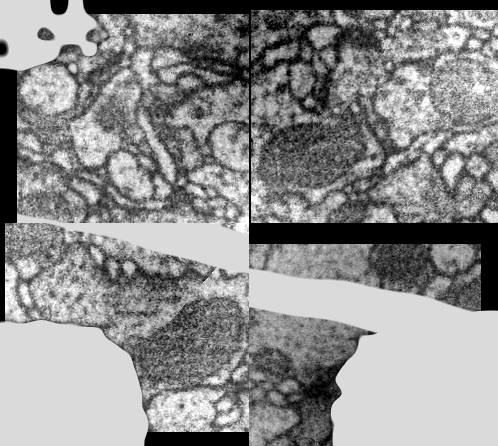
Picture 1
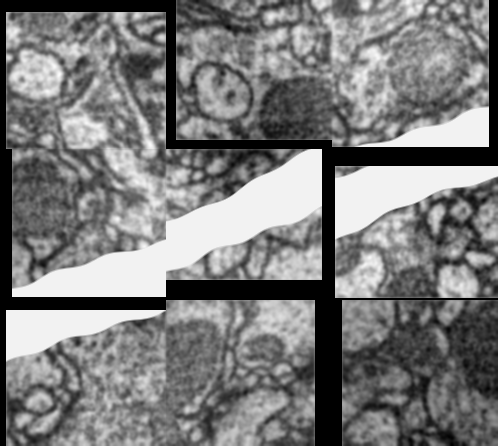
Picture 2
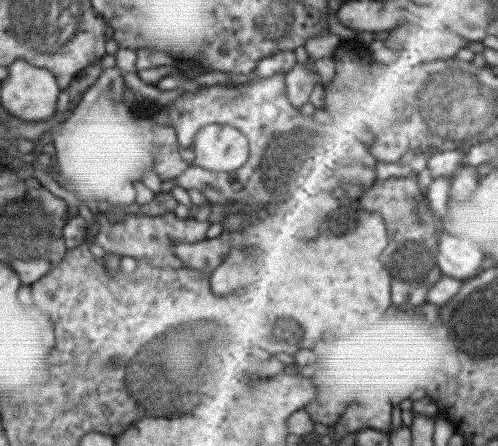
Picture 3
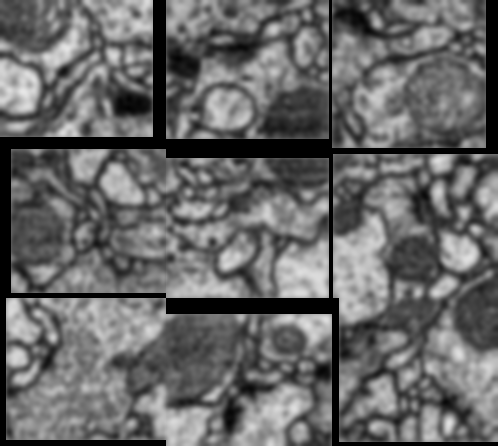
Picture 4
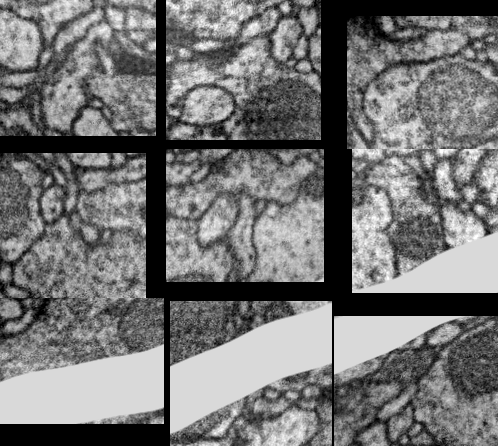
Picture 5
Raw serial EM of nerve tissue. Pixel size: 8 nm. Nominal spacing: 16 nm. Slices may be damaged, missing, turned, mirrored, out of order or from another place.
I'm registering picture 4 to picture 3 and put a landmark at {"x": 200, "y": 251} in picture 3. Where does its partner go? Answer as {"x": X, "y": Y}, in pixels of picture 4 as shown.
{"x": 207, "y": 230}

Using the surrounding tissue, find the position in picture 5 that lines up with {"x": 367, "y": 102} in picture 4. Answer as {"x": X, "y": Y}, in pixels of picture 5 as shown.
{"x": 379, "y": 106}

